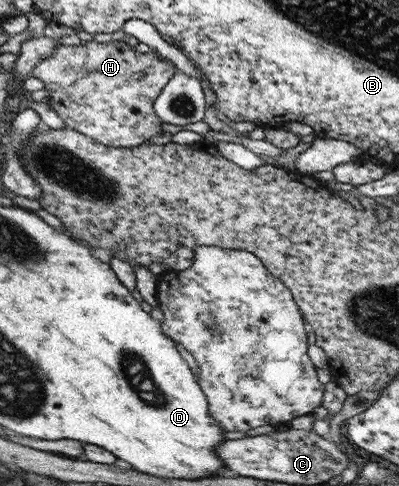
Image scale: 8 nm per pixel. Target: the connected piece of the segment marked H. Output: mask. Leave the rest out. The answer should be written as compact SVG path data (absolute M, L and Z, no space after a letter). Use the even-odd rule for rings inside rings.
M120 39L107 43L91 40L80 45L60 45L35 64L30 76L43 82L45 91L48 91L46 104L61 118L65 128L78 131L107 147L132 148L162 133L162 121L153 111L153 100L175 71L173 63L157 52L140 53Z

